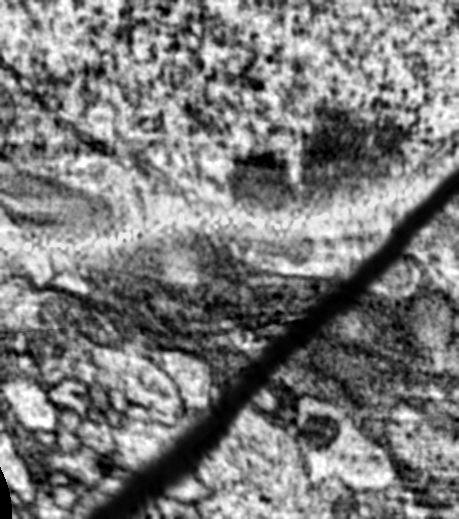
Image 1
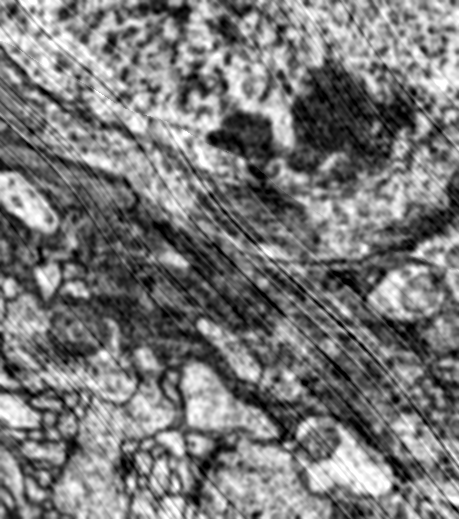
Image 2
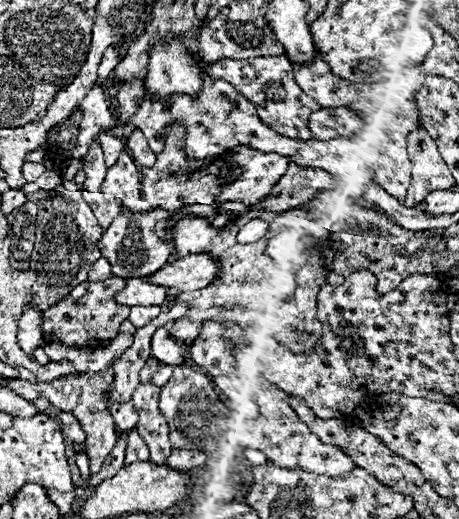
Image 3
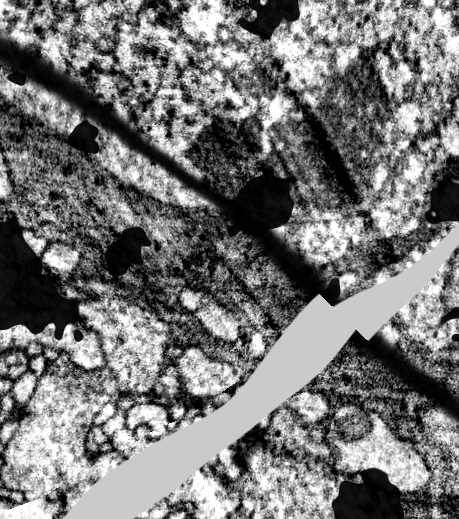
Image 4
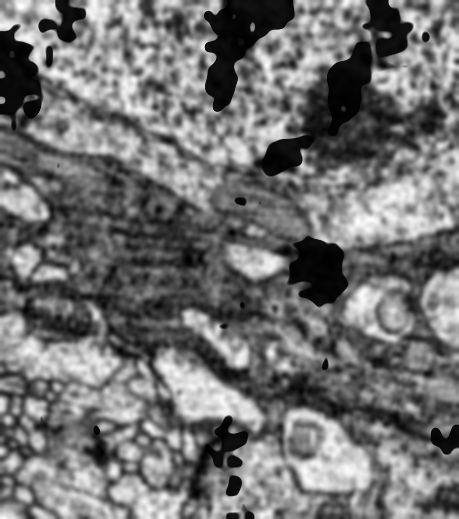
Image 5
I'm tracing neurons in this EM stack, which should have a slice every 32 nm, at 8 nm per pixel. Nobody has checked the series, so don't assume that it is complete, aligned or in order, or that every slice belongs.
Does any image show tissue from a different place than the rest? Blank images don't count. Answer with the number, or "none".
3

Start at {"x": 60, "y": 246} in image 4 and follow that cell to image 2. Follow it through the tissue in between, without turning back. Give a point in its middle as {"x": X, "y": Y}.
{"x": 78, "y": 291}

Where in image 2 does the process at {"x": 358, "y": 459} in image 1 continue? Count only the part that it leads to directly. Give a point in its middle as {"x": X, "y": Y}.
{"x": 331, "y": 454}

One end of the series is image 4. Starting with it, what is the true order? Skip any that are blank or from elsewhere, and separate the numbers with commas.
4, 1, 2, 5

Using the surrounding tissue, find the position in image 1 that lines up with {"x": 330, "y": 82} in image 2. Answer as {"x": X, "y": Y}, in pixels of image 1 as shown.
{"x": 332, "y": 120}

